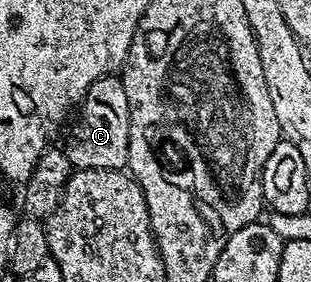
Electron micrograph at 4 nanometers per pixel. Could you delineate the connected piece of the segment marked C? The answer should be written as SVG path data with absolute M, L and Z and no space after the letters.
M105 76L90 84L75 118L68 139L62 143L64 155L73 167L78 170L124 170L130 148L130 108L123 81L116 76Z

